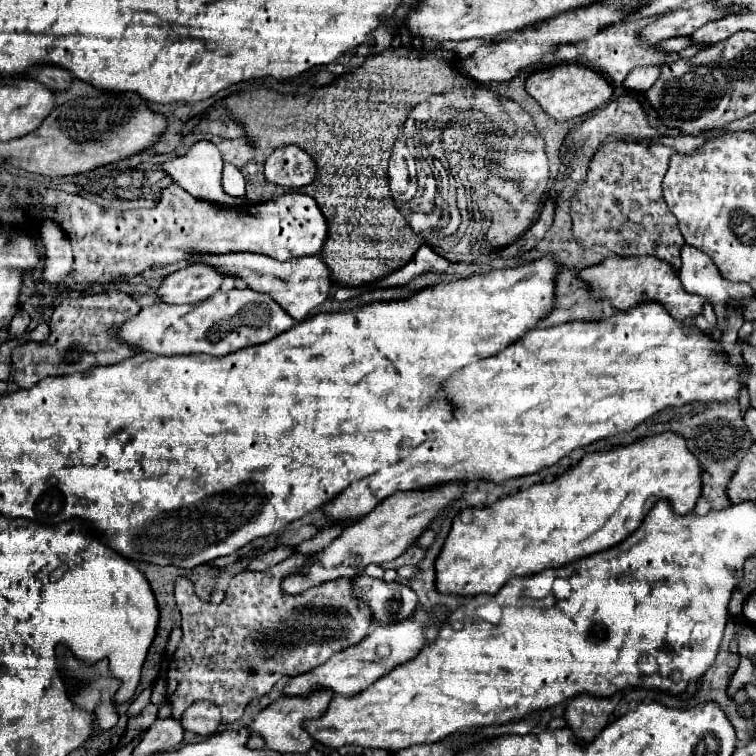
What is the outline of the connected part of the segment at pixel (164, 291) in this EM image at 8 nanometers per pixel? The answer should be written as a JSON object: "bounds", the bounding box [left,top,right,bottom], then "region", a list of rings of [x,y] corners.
{"bounds":[157,263,227,303],"region":[[[191,263],[185,269],[167,275],[157,289],[165,303],[197,303],[213,295],[227,275],[209,263]]]}

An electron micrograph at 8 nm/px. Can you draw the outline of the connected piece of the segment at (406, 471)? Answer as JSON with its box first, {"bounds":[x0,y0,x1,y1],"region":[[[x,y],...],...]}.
{"bounds":[325,301,749,519],"region":[[[643,301],[643,303],[637,303],[635,307],[627,309],[627,311],[615,311],[609,319],[591,319],[591,321],[567,321],[567,323],[559,323],[559,325],[553,325],[553,327],[541,327],[537,331],[531,331],[529,335],[521,337],[517,343],[509,345],[505,351],[501,351],[499,355],[493,355],[493,357],[487,357],[487,359],[481,359],[477,361],[475,365],[469,365],[469,367],[463,367],[461,371],[457,371],[457,375],[449,377],[445,381],[445,391],[451,399],[451,403],[455,405],[455,423],[449,425],[447,431],[441,431],[441,433],[435,433],[429,441],[421,443],[419,447],[405,447],[401,449],[399,457],[401,461],[387,467],[387,469],[381,469],[373,475],[369,475],[367,479],[359,479],[359,481],[353,481],[351,487],[347,487],[341,495],[337,495],[337,499],[333,499],[331,503],[325,505],[325,513],[331,517],[331,519],[349,519],[349,517],[363,517],[367,515],[369,511],[373,511],[373,507],[377,503],[381,503],[385,497],[393,495],[395,491],[409,491],[409,489],[423,489],[423,487],[431,487],[431,485],[439,485],[439,483],[449,483],[449,481],[473,481],[473,479],[489,479],[489,481],[495,481],[495,483],[503,483],[505,479],[511,479],[511,477],[521,477],[521,475],[529,475],[529,473],[537,473],[539,469],[543,467],[549,467],[549,465],[555,465],[561,457],[569,455],[573,449],[577,447],[587,447],[589,443],[593,441],[599,441],[599,439],[605,439],[605,437],[613,437],[613,435],[619,435],[619,433],[625,433],[625,431],[631,431],[635,425],[639,425],[641,421],[645,421],[647,417],[655,415],[657,411],[663,411],[663,409],[671,409],[671,407],[681,407],[685,403],[693,403],[693,401],[701,401],[701,403],[725,403],[725,401],[731,401],[731,399],[737,399],[741,389],[747,385],[747,379],[749,379],[749,365],[743,363],[743,365],[735,365],[731,363],[731,357],[729,353],[725,351],[719,351],[717,345],[721,345],[721,333],[719,333],[719,323],[709,329],[709,331],[703,331],[699,327],[695,327],[693,323],[687,323],[687,321],[679,321],[675,319],[659,301]]]}

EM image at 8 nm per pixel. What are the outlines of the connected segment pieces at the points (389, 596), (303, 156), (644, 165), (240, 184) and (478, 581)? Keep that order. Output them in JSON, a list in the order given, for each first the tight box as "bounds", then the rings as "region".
[{"bounds":[353,575,417,625],"region":[[[361,575],[353,583],[357,597],[369,603],[373,617],[381,625],[405,619],[417,607],[417,595],[405,583],[387,583],[369,575]]]},{"bounds":[265,145,317,189],"region":[[[287,145],[283,149],[275,149],[275,153],[265,161],[265,179],[289,187],[299,189],[317,177],[317,165],[313,157],[297,145]]]},{"bounds":[571,139,685,269],"region":[[[607,139],[591,157],[589,169],[593,173],[573,195],[571,217],[579,245],[605,245],[617,255],[653,255],[679,269],[679,251],[685,241],[677,219],[667,211],[667,203],[661,197],[661,181],[673,153],[677,151],[653,141]]]},{"bounds":[223,163,245,197],"region":[[[225,163],[225,167],[223,167],[223,189],[225,189],[225,193],[237,195],[237,197],[245,195],[245,179],[243,179],[241,171],[231,163]]]},{"bounds":[435,431,703,595],"region":[[[671,431],[655,437],[645,437],[631,445],[621,445],[609,451],[587,453],[577,465],[569,467],[551,483],[537,483],[527,491],[507,495],[489,507],[475,509],[471,523],[463,523],[459,517],[455,517],[441,555],[435,563],[437,589],[443,593],[459,595],[493,595],[511,575],[533,575],[543,569],[563,567],[621,543],[641,527],[645,517],[641,507],[649,495],[669,499],[675,513],[685,515],[695,509],[695,503],[701,497],[701,489],[703,483],[699,459],[687,449],[685,439]]]}]

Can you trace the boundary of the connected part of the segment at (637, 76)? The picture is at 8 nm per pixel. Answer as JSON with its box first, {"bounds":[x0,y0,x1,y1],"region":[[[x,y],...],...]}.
{"bounds":[623,65,663,91],"region":[[[649,65],[649,67],[637,67],[637,69],[633,69],[629,75],[627,75],[627,79],[623,81],[623,85],[627,87],[627,89],[633,89],[633,91],[647,91],[655,81],[657,81],[657,77],[661,75],[661,67],[663,65]]]}

